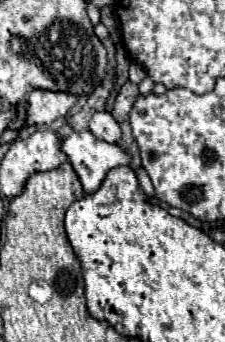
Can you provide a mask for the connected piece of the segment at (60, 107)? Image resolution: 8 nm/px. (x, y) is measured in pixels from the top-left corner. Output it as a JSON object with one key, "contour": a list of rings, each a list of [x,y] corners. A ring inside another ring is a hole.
{"contour":[[[32,90],[28,94],[28,126],[50,124],[56,118],[66,116],[66,112],[76,104],[78,96],[70,92],[52,92],[52,90]]]}

